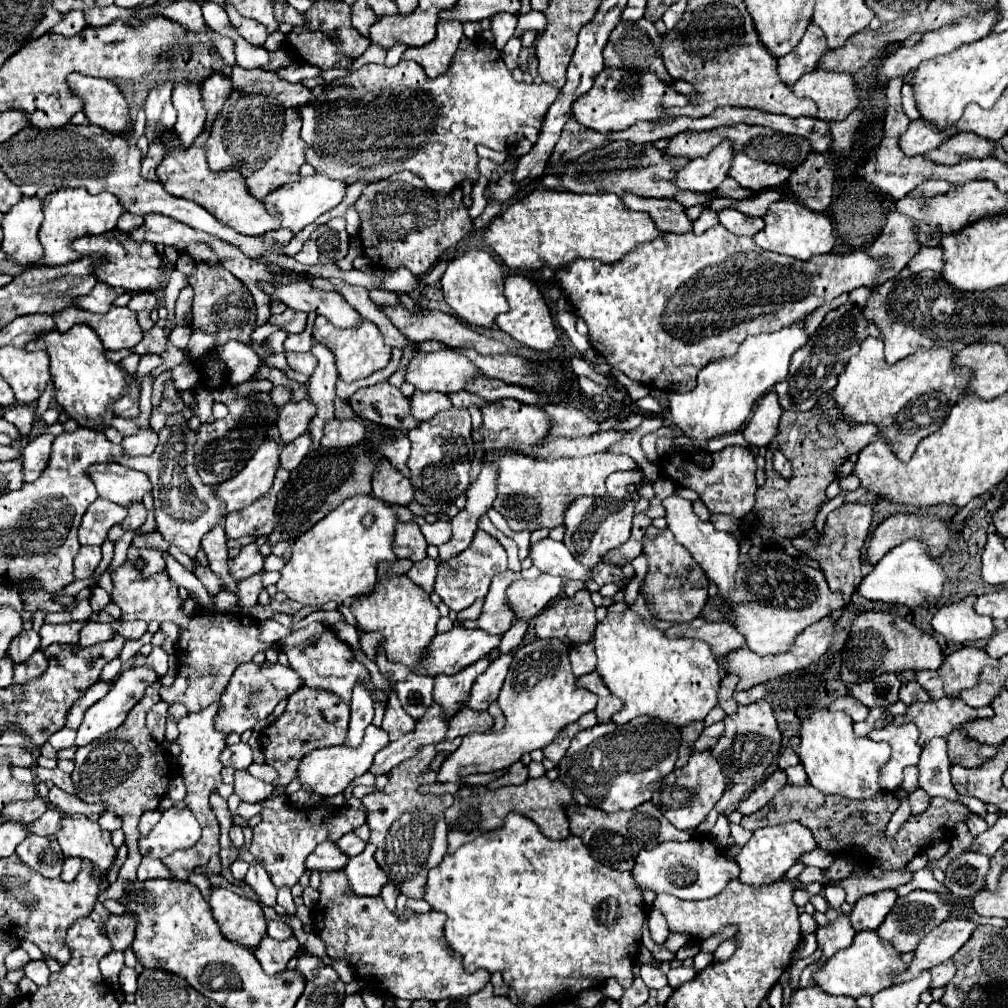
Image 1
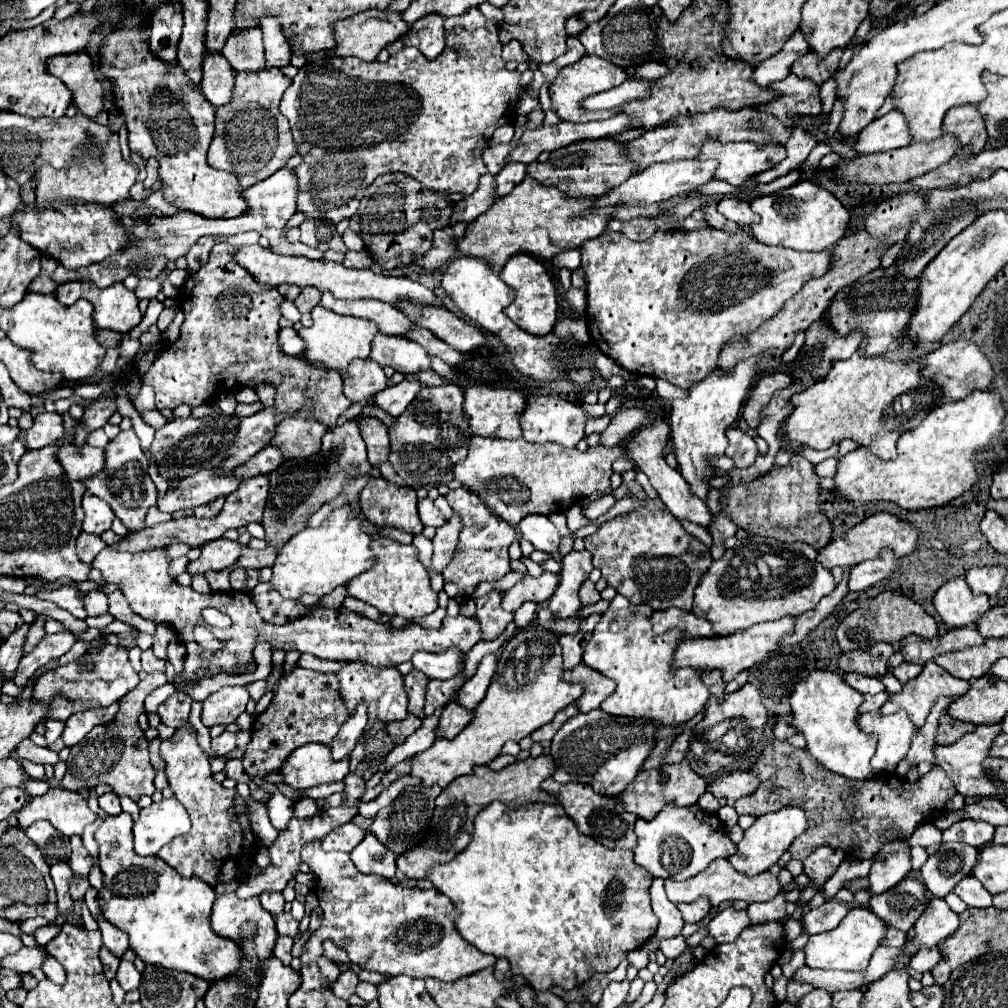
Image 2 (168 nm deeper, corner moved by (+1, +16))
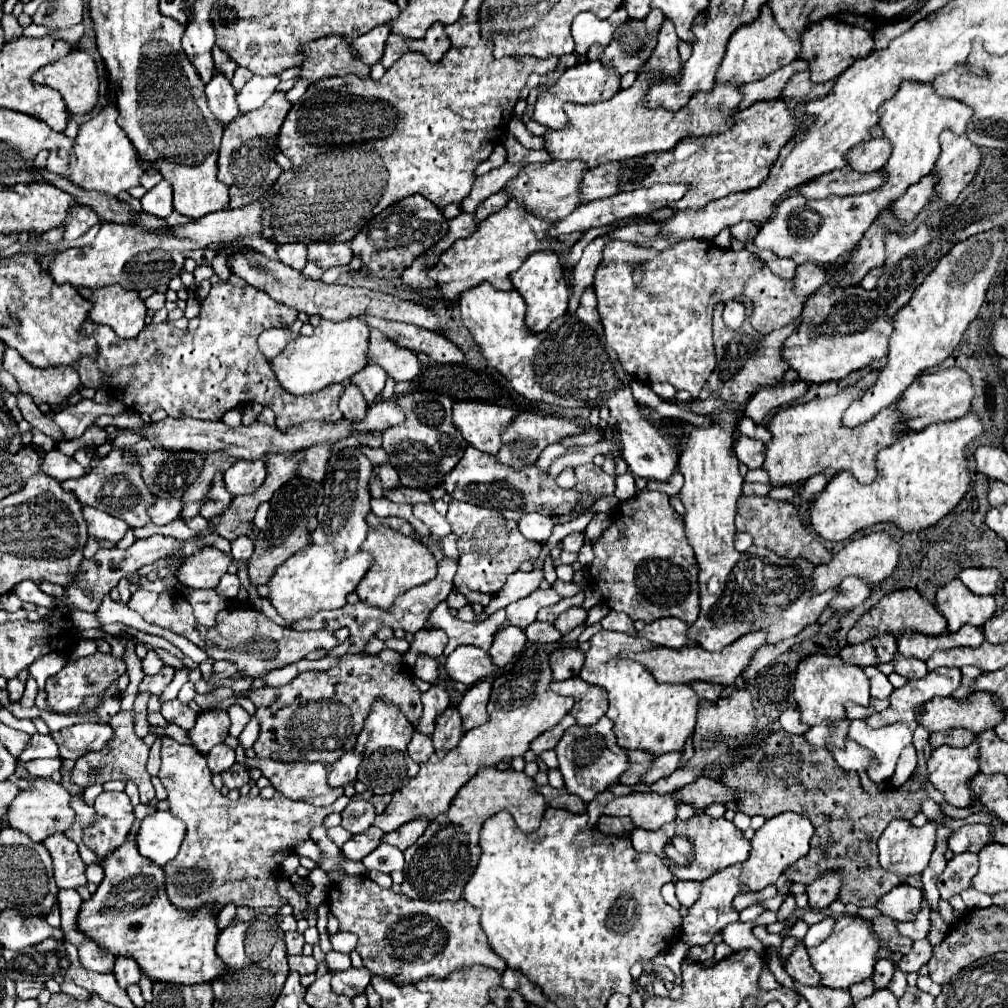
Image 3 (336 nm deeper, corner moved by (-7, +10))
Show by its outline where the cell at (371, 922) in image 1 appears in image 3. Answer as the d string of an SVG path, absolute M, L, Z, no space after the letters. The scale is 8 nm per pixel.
M317 824L311 828L311 840L321 848L321 860L317 866L325 872L339 872L341 880L329 890L327 902L331 912L337 916L353 918L353 924L339 924L339 930L353 932L359 936L357 952L363 958L365 968L371 974L381 974L395 984L415 984L421 978L435 976L447 978L457 968L483 964L499 974L505 972L507 964L491 950L487 936L479 924L479 908L465 900L457 902L431 902L413 900L393 890L381 888L367 874L349 876L341 868L345 860L339 848L329 840L327 828Z

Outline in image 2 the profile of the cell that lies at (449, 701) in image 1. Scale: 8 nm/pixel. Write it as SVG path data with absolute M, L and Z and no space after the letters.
M455 676L447 682L433 682L429 680L427 692L425 692L425 716L431 716L437 706L443 706L451 702L451 698L457 694L457 686L461 684L461 676Z

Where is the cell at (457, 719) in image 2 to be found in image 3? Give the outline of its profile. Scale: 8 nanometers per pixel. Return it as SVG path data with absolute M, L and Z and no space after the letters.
M447 708L437 720L435 720L435 732L433 732L433 746L435 754L441 758L457 748L457 744L463 738L463 720L457 712L457 708Z

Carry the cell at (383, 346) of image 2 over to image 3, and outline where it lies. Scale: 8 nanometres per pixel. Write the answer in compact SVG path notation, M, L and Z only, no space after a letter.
M371 330L369 364L379 364L397 382L399 380L415 380L423 372L423 366L413 350L395 346L379 330Z

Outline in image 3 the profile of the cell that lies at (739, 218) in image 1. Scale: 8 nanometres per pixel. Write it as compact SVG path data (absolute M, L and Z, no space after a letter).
M739 222L739 224L731 226L731 234L733 234L737 240L741 240L741 242L753 240L757 232L759 232L759 226L753 224L753 222Z

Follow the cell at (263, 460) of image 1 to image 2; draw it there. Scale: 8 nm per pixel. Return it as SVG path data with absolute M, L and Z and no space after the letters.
M201 470L189 478L183 478L177 486L169 486L165 496L157 502L161 512L173 514L181 508L197 508L215 500L217 496L229 496L239 488L239 480L231 474L215 476L213 470Z

